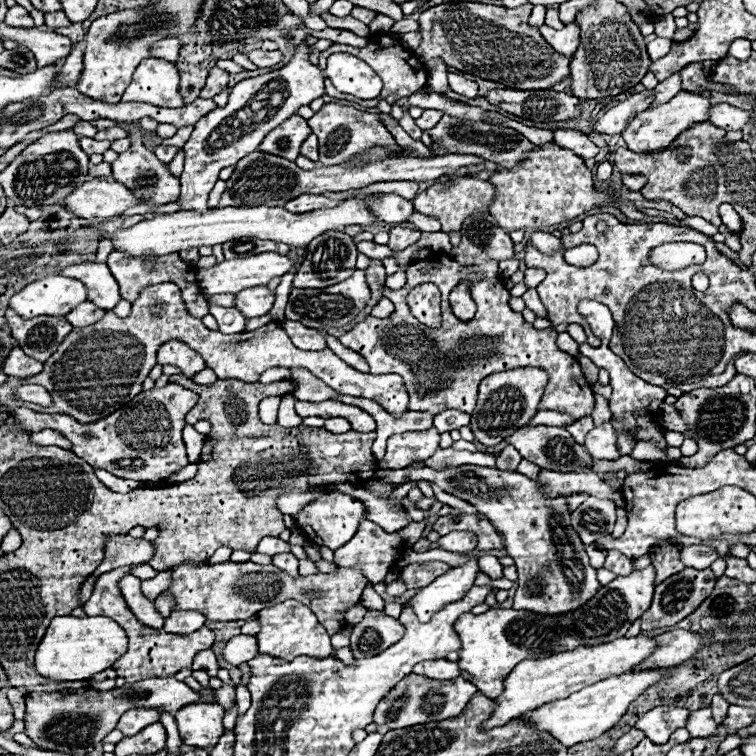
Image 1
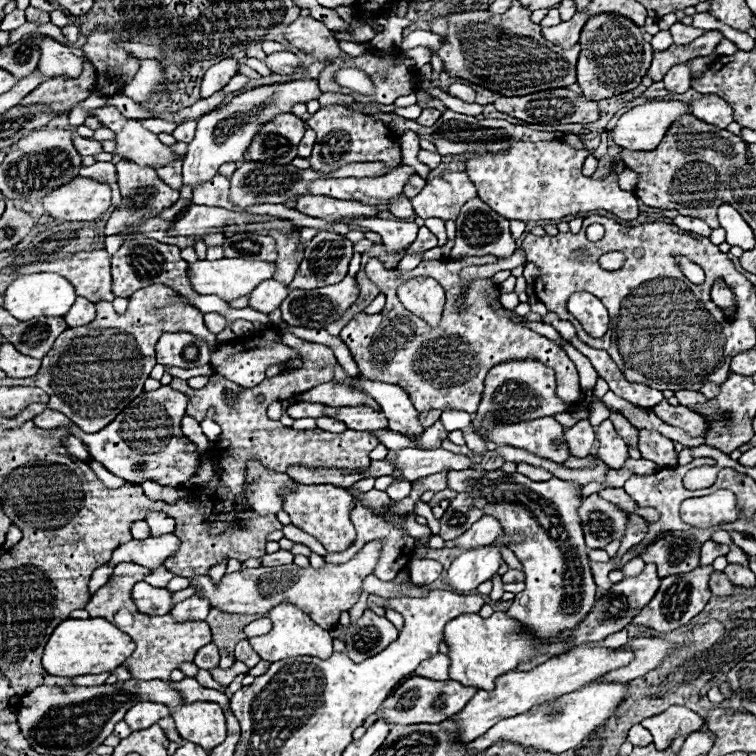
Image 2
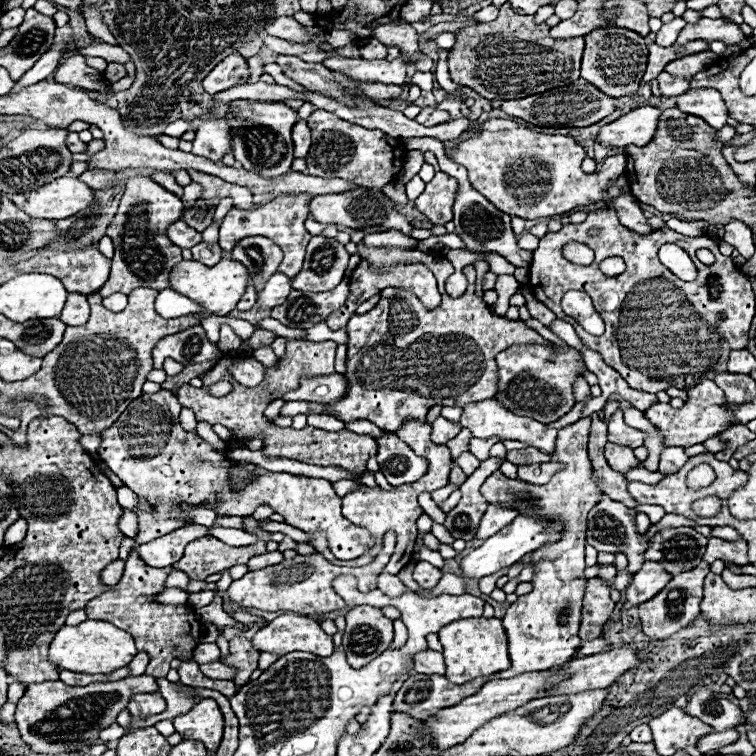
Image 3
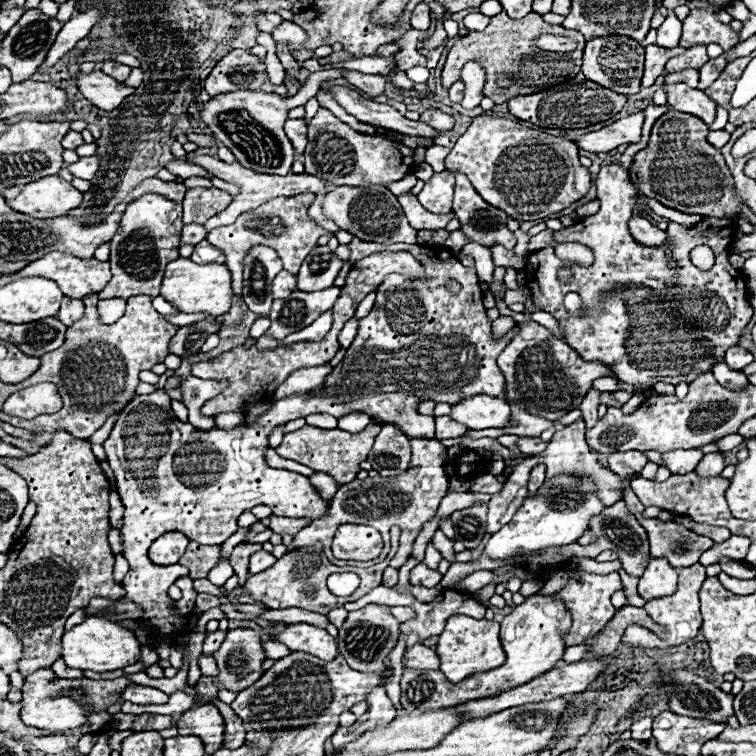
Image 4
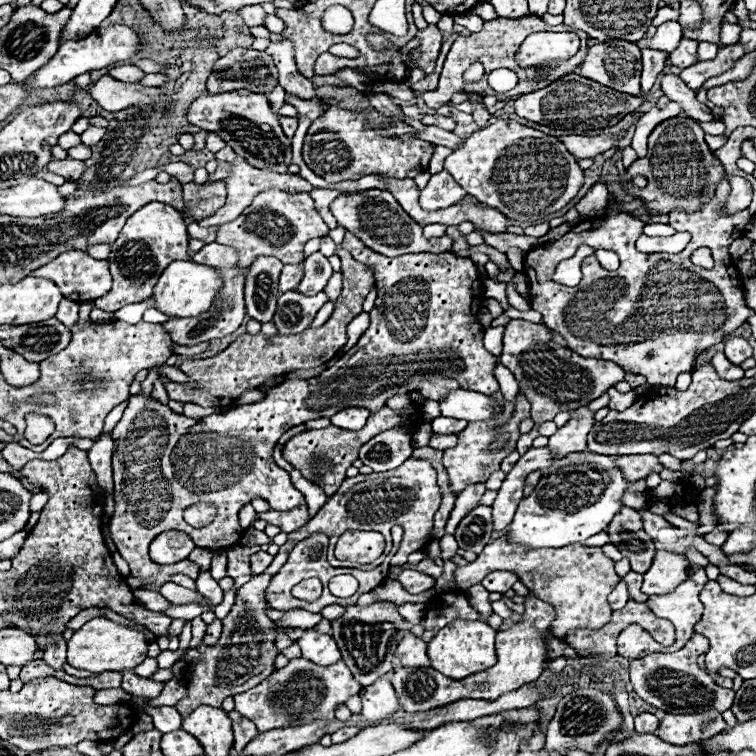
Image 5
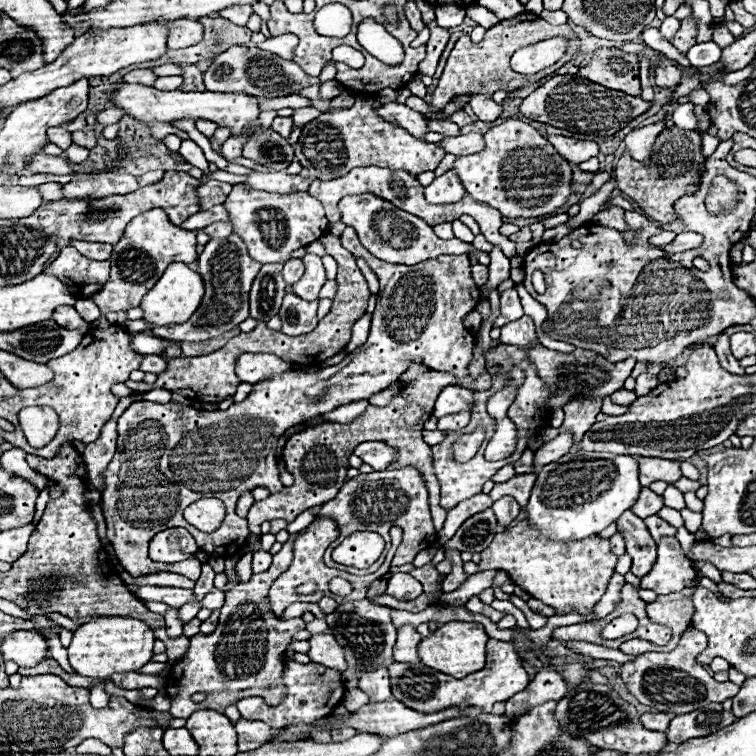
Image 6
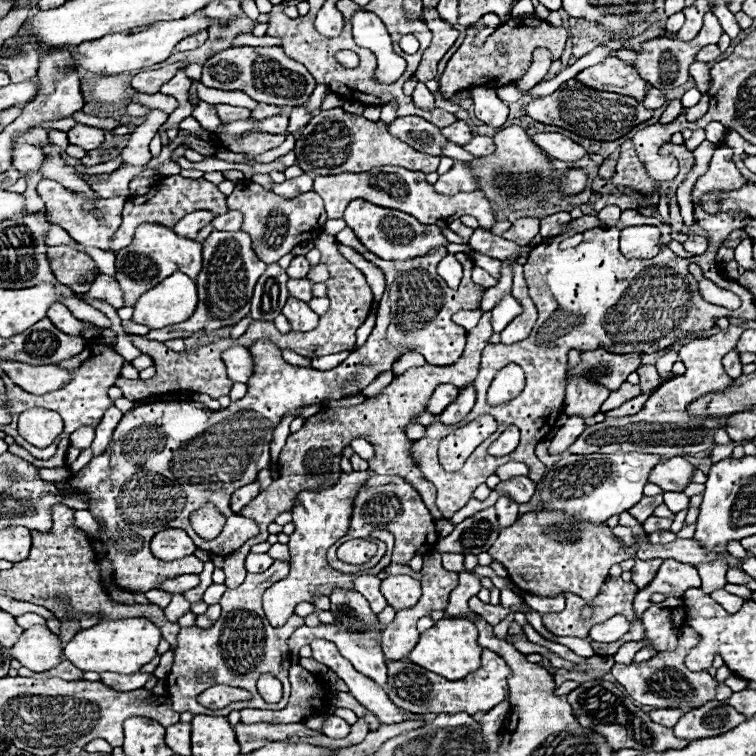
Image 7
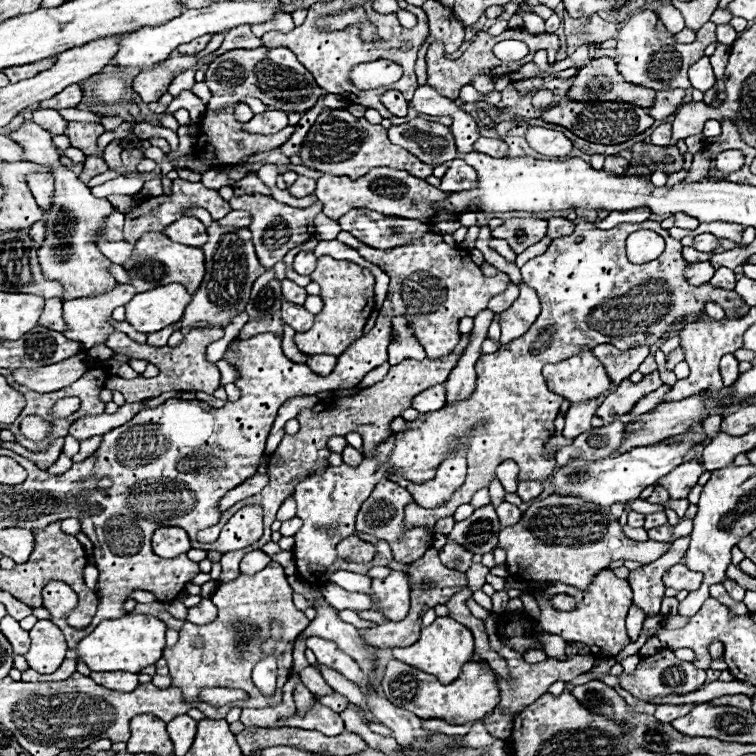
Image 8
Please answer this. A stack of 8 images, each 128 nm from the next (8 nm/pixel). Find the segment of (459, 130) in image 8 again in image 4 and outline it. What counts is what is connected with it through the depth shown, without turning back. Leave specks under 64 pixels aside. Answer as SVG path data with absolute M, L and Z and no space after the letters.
M428 110L420 116L420 120L432 126L434 130L452 130L454 126L454 118L450 114L444 114L442 110Z

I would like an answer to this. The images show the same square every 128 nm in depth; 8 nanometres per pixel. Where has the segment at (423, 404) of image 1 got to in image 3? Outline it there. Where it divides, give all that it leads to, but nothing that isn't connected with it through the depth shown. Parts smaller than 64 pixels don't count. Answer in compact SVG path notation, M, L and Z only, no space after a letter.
M362 242L358 244L358 254L372 266L378 264L380 270L390 270L398 262L406 260L426 260L426 266L438 280L442 304L428 312L414 294L400 288L384 288L376 308L366 314L352 316L350 326L346 326L348 370L344 376L350 384L346 400L334 405L286 402L280 410L282 416L296 416L300 412L306 416L330 414L344 422L370 420L378 428L394 432L394 428L400 428L402 416L416 416L418 420L426 422L426 412L436 404L466 406L492 398L496 392L498 370L494 358L498 352L514 344L550 344L536 330L492 314L492 310L474 292L476 270L472 264L462 270L468 278L468 290L462 296L452 298L446 294L444 282L450 274L454 274L454 266L446 258L422 254L420 250L366 248Z

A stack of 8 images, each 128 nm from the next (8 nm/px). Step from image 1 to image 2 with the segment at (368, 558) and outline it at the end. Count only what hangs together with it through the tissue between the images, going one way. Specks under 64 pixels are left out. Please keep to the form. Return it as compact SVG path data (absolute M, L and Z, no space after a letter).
M356 500L356 508L354 508L354 512L352 512L352 522L354 522L356 532L358 532L358 538L354 540L354 544L352 544L348 550L344 550L344 552L326 554L324 560L326 560L326 562L332 562L332 564L348 562L350 558L356 556L356 552L358 552L364 544L368 544L368 542L372 542L372 540L382 540L384 544L382 544L382 550L380 550L378 564L376 564L376 568L374 568L374 576L380 578L380 580L384 580L384 582L394 580L394 576L412 560L412 556L414 556L414 540L412 540L400 526L396 526L392 520L386 520L384 516L372 514L372 510L368 510L366 506L362 506L358 500Z

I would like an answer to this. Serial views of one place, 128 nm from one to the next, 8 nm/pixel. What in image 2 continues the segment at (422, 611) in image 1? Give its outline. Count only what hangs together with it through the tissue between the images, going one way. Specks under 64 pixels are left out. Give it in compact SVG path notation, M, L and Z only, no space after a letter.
M482 546L462 552L448 568L448 586L454 592L472 592L478 584L490 580L498 570L502 556L496 546Z

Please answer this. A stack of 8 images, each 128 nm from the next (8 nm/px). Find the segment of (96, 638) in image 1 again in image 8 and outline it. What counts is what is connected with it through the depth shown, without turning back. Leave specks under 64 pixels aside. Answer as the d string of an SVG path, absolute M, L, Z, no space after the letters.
M126 614L116 620L102 620L92 634L82 638L74 648L80 662L84 662L94 672L134 672L138 674L142 668L156 664L162 658L164 650L164 632L166 626L154 616L146 614Z

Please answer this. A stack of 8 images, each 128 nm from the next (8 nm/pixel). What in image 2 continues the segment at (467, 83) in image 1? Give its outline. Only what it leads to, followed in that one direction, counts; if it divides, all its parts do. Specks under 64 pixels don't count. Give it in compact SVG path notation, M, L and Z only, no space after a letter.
M452 82L449 86L448 94L462 99L464 102L474 102L474 98L476 98L476 92L474 92L470 86L460 84L460 82Z

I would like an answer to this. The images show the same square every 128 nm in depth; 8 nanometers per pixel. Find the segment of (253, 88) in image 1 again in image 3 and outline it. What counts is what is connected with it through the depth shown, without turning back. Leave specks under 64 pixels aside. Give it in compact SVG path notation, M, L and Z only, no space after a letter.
M208 118L202 120L198 130L196 130L196 138L194 138L194 146L192 152L196 156L206 156L214 162L220 162L224 154L232 152L232 132L228 128L228 118Z

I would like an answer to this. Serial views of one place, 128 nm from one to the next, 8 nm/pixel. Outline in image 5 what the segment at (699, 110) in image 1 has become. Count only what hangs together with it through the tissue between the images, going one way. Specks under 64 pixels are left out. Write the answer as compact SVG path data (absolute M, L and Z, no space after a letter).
M622 130L618 136L562 136L560 140L566 144L568 152L576 158L594 158L616 146L626 136L628 130Z

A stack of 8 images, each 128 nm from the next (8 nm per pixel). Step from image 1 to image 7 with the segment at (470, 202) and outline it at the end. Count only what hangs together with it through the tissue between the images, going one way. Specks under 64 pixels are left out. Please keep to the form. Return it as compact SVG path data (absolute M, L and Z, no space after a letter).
M456 162L446 174L438 178L438 182L434 184L434 190L446 196L454 196L458 192L474 192L476 190L474 174L470 172L470 168L466 168L464 162Z

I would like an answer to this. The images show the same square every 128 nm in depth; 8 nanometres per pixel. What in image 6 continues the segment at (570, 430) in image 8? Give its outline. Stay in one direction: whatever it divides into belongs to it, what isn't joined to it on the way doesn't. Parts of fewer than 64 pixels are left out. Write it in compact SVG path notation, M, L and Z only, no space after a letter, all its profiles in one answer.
M562 432L558 434L554 440L542 444L542 448L538 448L534 452L534 468L542 468L558 458L562 458L570 448L574 446L574 440L572 440L572 434L570 432Z

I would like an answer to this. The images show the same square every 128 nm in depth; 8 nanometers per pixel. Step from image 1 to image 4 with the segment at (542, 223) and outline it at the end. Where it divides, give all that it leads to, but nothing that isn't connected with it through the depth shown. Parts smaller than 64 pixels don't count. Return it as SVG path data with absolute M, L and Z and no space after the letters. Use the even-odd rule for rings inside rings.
M478 116L470 124L470 128L458 138L450 154L446 156L446 170L464 172L476 192L494 208L504 210L510 218L518 222L526 220L538 220L546 218L550 214L556 214L570 204L584 198L590 190L590 172L584 168L578 160L578 146L570 140L550 136L546 132L530 130L526 126L520 126L512 120L498 118L498 116ZM634 214L634 216L630 218L628 228L630 228L632 236L634 236L640 244L660 246L660 244L664 244L664 240L666 240L666 232L664 232L664 230L652 226L652 222L648 222L646 218L642 218L642 216L638 216L638 214Z

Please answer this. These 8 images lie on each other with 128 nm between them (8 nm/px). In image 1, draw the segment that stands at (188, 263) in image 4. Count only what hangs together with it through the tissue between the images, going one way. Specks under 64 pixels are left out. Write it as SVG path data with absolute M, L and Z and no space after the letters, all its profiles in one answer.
M262 252L262 254L254 254L254 256L246 256L246 258L234 258L234 260L224 260L208 270L198 270L198 284L202 288L202 292L206 296L212 294L238 294L244 288L252 288L252 286L266 286L270 280L284 276L290 268L294 266L294 260L286 254L278 254L278 252Z

